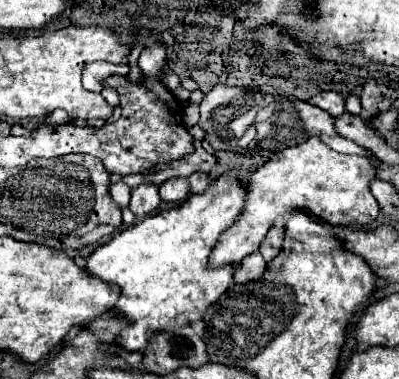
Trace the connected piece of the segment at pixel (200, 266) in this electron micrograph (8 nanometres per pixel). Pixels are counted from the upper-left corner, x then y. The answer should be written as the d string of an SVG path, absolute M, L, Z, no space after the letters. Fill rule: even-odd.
M228 172L208 186L204 194L192 194L184 204L166 208L158 214L146 216L144 220L136 222L132 228L122 230L116 234L108 244L98 246L88 258L84 270L88 276L96 276L104 282L116 284L120 288L120 298L114 304L114 312L122 316L128 326L116 336L116 344L122 346L128 352L144 350L148 340L158 334L158 330L170 330L170 328L180 328L188 326L194 320L200 320L204 310L218 300L228 286L232 284L232 274L234 266L222 266L222 268L210 268L208 266L208 256L218 240L218 236L232 224L236 222L242 206L246 200L246 188L236 180L234 172Z

